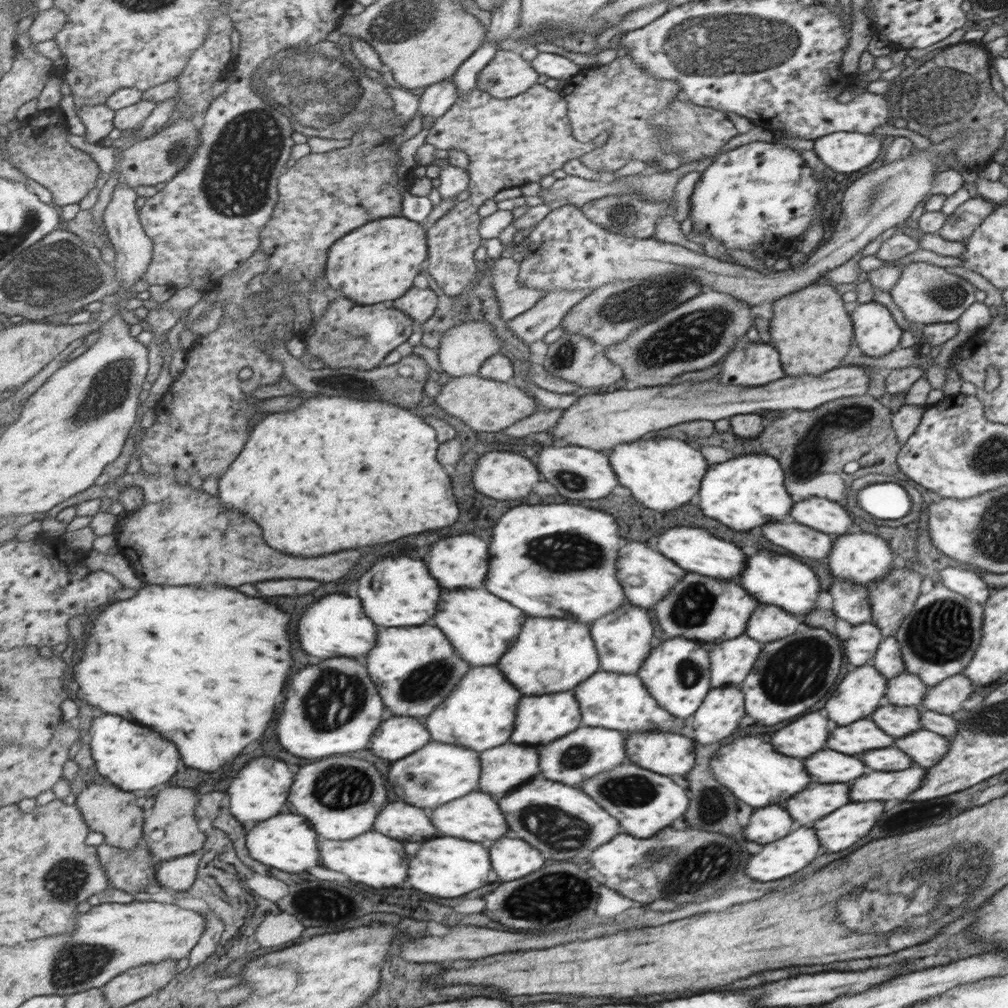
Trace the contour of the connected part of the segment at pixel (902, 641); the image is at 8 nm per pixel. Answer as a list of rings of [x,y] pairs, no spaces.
[[[940,584],[937,586],[941,586],[941,588],[933,588],[933,590],[927,592],[927,594],[922,594],[919,596],[918,602],[914,603],[912,613],[908,613],[906,618],[903,619],[903,623],[899,625],[899,629],[894,635],[900,646],[904,670],[907,673],[915,673],[915,676],[921,678],[921,680],[923,680],[923,684],[925,684],[927,687],[935,686],[936,684],[939,684],[943,680],[947,679],[949,676],[959,675],[963,671],[961,666],[967,666],[970,663],[970,660],[972,659],[971,656],[973,656],[973,652],[975,652],[976,648],[978,648],[978,644],[980,643],[982,636],[982,619],[984,610],[982,605],[977,604],[974,601],[967,600],[966,597],[960,596],[957,593],[951,593],[949,590],[947,590],[947,588],[943,588],[943,586]]]

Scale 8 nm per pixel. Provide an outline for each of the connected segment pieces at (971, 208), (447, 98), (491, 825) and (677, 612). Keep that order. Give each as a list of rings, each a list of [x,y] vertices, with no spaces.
[[[973,197],[961,203],[950,216],[946,216],[939,236],[945,240],[965,243],[970,235],[993,212],[991,201]]]
[[[453,77],[426,88],[419,105],[419,113],[423,121],[434,123],[437,118],[447,114],[456,104],[457,95],[459,95],[459,88]]]
[[[473,792],[471,796],[465,796],[463,800],[457,800],[455,804],[444,804],[443,808],[435,810],[432,820],[435,826],[443,832],[443,836],[455,836],[455,838],[475,840],[475,842],[489,845],[491,843],[489,840],[493,842],[501,840],[509,832],[510,825],[505,816],[500,804],[495,802],[491,794]]]
[[[687,574],[687,580],[667,596],[667,600],[659,602],[659,608],[655,608],[656,624],[669,636],[683,636],[687,640],[701,640],[709,644],[719,644],[724,640],[731,640],[743,635],[745,624],[754,612],[759,602],[750,594],[747,594],[741,586],[725,580],[713,580],[699,574]]]

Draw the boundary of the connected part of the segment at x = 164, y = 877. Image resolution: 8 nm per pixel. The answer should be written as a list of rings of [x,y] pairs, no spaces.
[[[203,851],[160,862],[157,876],[161,887],[173,890],[189,890],[197,880],[197,868],[204,855]]]

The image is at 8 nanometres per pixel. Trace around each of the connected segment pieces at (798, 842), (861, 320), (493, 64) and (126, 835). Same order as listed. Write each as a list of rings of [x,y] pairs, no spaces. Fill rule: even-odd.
[[[797,828],[791,836],[765,844],[761,852],[753,854],[747,862],[745,874],[757,882],[779,880],[805,868],[813,858],[823,854],[815,832],[811,828]]]
[[[877,301],[851,305],[850,317],[857,348],[865,355],[887,354],[901,338],[901,328],[893,322],[889,310]]]
[[[499,49],[479,73],[479,89],[497,99],[511,99],[537,85],[539,76],[532,61],[525,60],[520,50]]]
[[[111,782],[91,783],[77,795],[78,805],[91,831],[104,835],[104,842],[122,849],[133,849],[141,845],[139,838],[145,836],[144,827],[147,814],[141,807],[142,799],[124,791]]]

